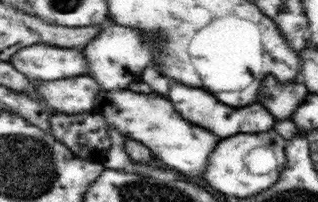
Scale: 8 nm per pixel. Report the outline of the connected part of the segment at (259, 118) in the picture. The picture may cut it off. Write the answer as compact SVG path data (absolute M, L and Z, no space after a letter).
M181 82L171 86L171 93L167 95L167 98L173 102L175 109L183 117L187 117L187 120L191 120L193 124L207 125L207 129L215 129L213 132L219 133L219 137L231 137L237 133L263 133L269 131L276 122L275 117L259 103L251 104L249 107L229 107L217 101L209 91L195 89Z

